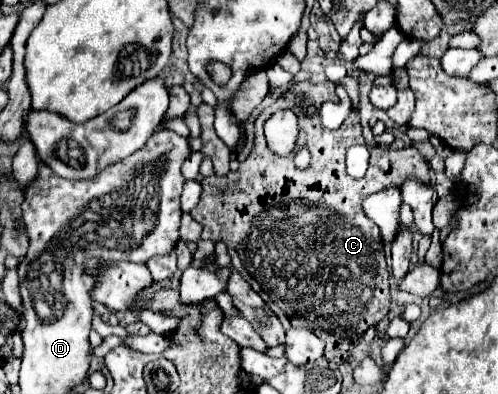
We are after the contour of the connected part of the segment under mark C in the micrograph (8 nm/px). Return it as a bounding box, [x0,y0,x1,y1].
[190,82,430,364]

